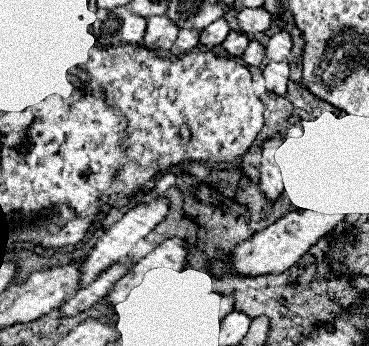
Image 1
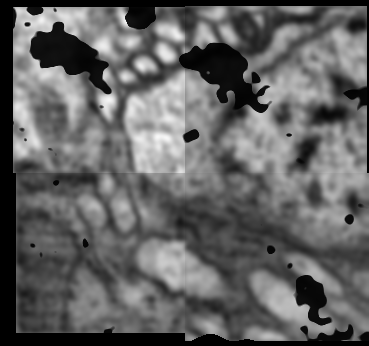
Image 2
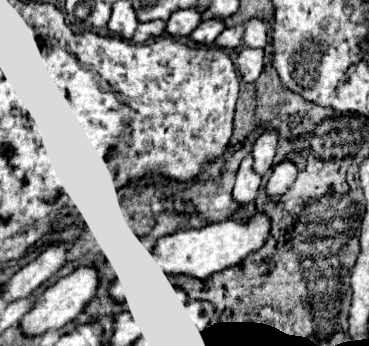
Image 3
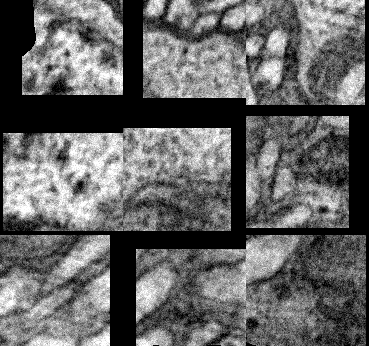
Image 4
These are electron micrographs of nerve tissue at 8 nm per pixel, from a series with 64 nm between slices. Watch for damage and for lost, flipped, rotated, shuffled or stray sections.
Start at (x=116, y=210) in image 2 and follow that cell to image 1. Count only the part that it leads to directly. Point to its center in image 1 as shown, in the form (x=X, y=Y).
(x=272, y=184)

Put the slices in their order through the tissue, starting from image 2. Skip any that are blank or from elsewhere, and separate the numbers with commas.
2, 3, 4, 1

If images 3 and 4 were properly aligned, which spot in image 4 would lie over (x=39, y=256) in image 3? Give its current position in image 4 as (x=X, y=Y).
(x=74, y=253)

